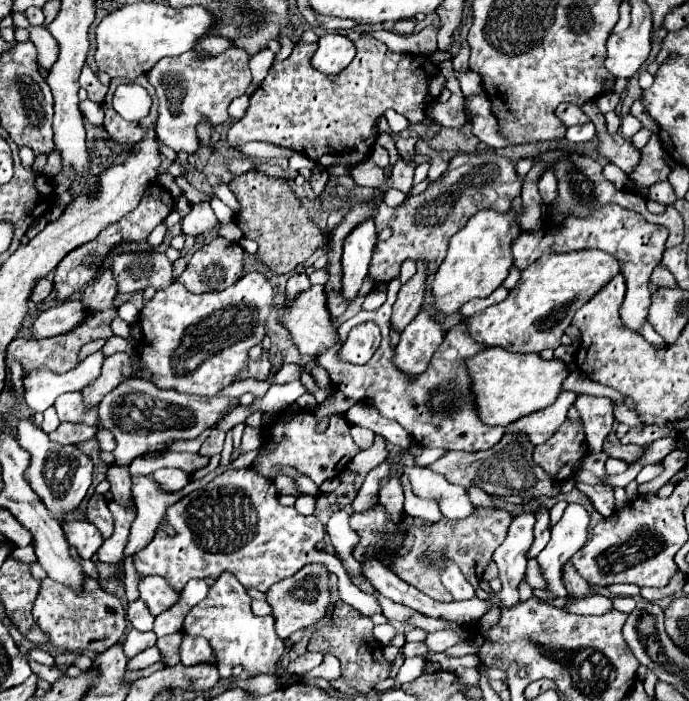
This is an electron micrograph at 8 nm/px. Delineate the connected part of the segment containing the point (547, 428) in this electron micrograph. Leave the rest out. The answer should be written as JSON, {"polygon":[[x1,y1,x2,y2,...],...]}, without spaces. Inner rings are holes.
{"polygon":[[561,392,561,396,557,396,557,400,543,410,537,410,509,426,505,426,505,432,513,432,513,434,525,434,529,438,529,442,533,442,533,446,543,444,567,418,567,410,569,406,575,402,577,394,573,392]]}

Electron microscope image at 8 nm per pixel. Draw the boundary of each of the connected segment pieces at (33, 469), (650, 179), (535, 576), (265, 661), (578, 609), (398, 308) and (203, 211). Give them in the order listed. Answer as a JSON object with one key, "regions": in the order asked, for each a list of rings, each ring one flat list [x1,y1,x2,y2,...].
{"regions":[[[21,418,17,422,17,442,31,456,29,472,25,472,25,478,29,480,33,492,49,508,49,512,53,512,55,518,59,520,63,520,69,512,75,512,91,486,91,472,93,472,91,458,81,454,77,446,61,446,49,440,49,436,29,418]],[[653,134,649,144,643,148,641,164,631,174,631,180,635,186,653,186,657,182,665,182,669,176,669,168,663,164,663,148,659,142,659,136]],[[533,558,533,560,529,560,529,564,527,564,527,582,529,582,531,588,541,588,541,586,545,586,545,582,539,580,539,576,541,576,539,564,537,564,537,560]],[[229,572,221,574,217,582,209,588,207,598,189,610,189,614,183,620,183,632,207,638,209,646,217,656,217,668,223,674,229,674,231,668,237,664,245,668,249,678,261,674,273,674,275,664,285,652,285,642,275,634,275,618,255,616,251,612,251,596,245,592,239,580]],[[595,594,591,598,577,598,577,600,569,600,563,610,571,612,571,614,605,614,611,608,611,600,601,596,601,594]],[[417,264,417,274,399,290,397,302,393,304,393,316,391,316,391,328,397,332,403,332,405,326,417,316,423,296,425,296,425,264]],[[209,202,193,204,193,206,191,206,191,212,189,212,189,214,183,218,183,222,181,222,183,234,189,234,189,236,207,234,207,232,211,232,215,226,217,226,217,218,215,218]]]}

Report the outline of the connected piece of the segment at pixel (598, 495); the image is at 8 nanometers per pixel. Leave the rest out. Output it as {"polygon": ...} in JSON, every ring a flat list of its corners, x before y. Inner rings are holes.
{"polygon":[[575,482,575,486,591,500,593,508,603,516,603,518,609,518,613,512,615,512,615,498,613,498,613,486,609,484,595,484,595,486,589,486,589,484,583,484,583,482]]}

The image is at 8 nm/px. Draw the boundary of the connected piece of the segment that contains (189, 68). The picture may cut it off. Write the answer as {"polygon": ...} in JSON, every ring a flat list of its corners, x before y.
{"polygon":[[237,46,209,58,201,58,197,52,185,52,181,56,159,60,147,72,147,80,159,98,159,142,175,152,183,150,187,154,195,154,201,146,197,140,197,124,207,122,213,128,223,124,229,118,227,108,231,100,245,94,247,86,251,84,249,54]]}

